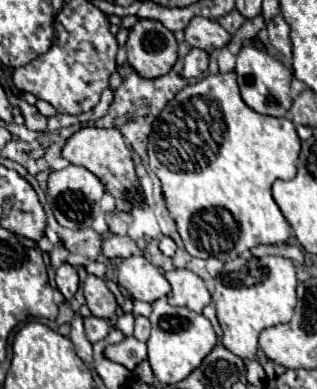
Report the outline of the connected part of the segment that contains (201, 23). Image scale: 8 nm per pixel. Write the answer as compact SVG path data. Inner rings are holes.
M194 17L184 29L184 35L188 45L204 51L226 47L232 41L232 35L228 35L228 31L218 21L206 17Z

